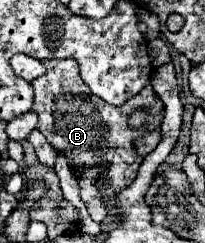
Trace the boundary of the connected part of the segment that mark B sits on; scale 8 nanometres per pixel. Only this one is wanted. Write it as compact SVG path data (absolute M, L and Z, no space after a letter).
M74 58L42 60L42 64L46 66L46 74L32 82L32 110L38 114L38 130L56 148L56 152L68 160L74 174L78 174L78 168L90 168L90 164L94 164L94 168L102 168L104 188L112 192L128 188L134 182L144 160L134 146L134 138L144 136L144 130L132 130L126 122L128 114L136 108L148 108L152 114L152 122L148 124L150 130L154 130L156 124L162 122L164 106L152 84L146 84L146 88L138 92L138 96L126 100L126 104L110 106L104 100L98 100L98 96L94 96L90 88L86 88L86 82L82 82L78 74L78 62Z

